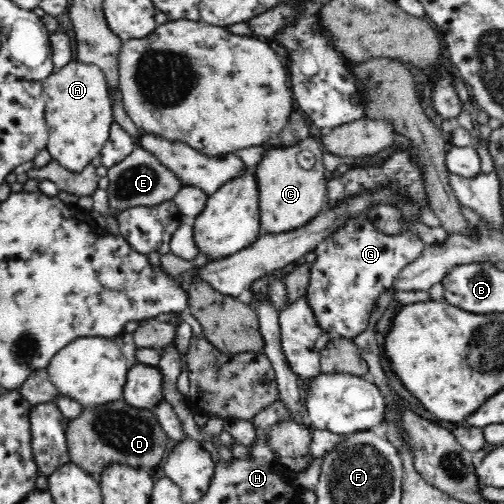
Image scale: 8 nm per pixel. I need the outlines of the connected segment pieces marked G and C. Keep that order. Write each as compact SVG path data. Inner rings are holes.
M367 212L346 219L315 248L316 259L310 264L306 300L318 326L327 334L351 340L368 328L370 310L382 292L386 292L400 271L419 256L424 244L412 229L388 235L370 223Z
M311 135L294 146L282 150L266 150L263 159L253 169L258 184L261 228L265 234L302 228L327 206L327 179L324 175L321 147L322 143L318 137ZM302 150L310 150L315 156L315 164L310 170L302 168L298 163L298 154Z

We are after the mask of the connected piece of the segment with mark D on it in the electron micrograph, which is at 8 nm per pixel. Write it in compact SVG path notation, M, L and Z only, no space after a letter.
M124 399L82 410L76 420L68 422L65 437L71 462L95 477L111 464L126 464L155 472L169 442L169 436L160 427L153 410L133 408Z

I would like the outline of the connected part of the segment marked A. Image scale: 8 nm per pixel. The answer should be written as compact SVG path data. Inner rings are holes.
M76 60L55 70L43 80L42 86L49 134L46 150L62 167L72 172L80 172L94 158L100 156L114 124L112 95L106 77L100 67Z

